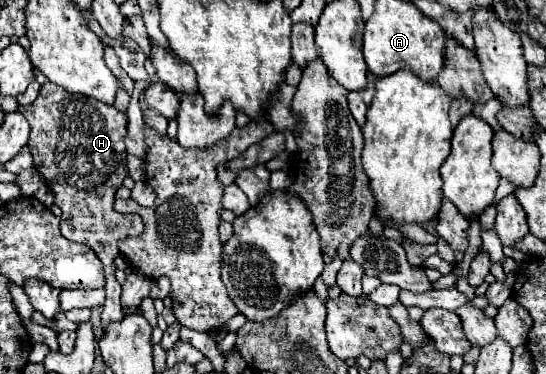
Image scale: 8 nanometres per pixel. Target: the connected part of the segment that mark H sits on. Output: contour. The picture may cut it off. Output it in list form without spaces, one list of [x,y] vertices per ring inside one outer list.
[[[52,82],[42,84],[36,102],[20,106],[20,112],[32,126],[28,146],[34,156],[34,168],[42,174],[46,186],[54,190],[54,204],[62,210],[60,228],[64,238],[86,244],[104,264],[106,302],[102,306],[102,326],[106,328],[122,316],[120,284],[114,278],[118,240],[142,230],[142,224],[134,224],[132,216],[122,216],[112,208],[114,194],[128,176],[128,152],[124,146],[128,118],[114,106],[84,94],[70,94]]]

